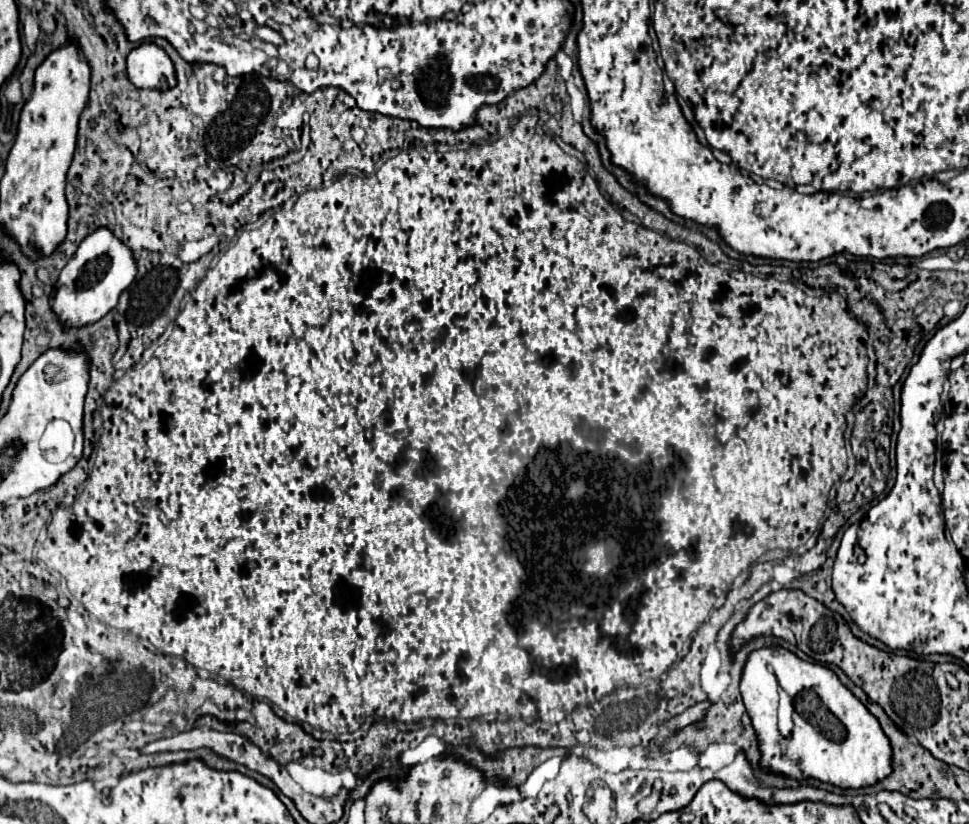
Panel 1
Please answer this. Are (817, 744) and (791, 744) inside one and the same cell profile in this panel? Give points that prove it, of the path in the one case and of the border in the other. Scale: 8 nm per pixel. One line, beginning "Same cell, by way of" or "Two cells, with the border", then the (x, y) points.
Same cell, by way of (804, 749)

